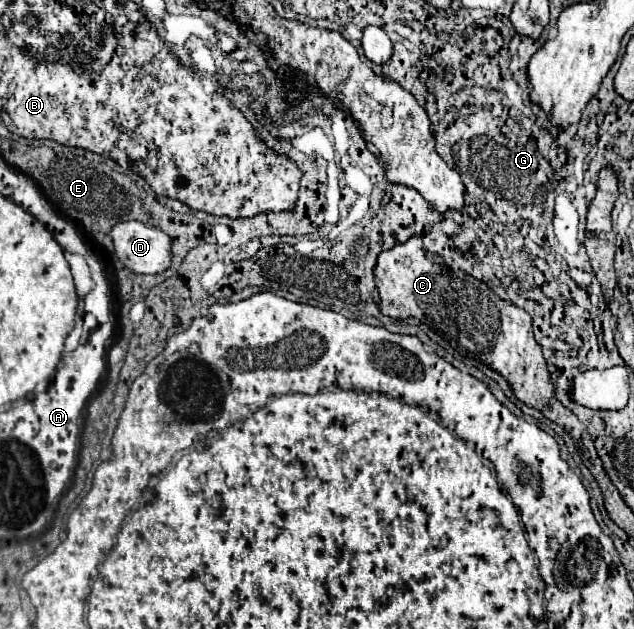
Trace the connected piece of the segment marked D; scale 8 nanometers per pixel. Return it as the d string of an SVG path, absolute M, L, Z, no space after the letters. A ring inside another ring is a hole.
M127 221L113 227L111 239L119 259L135 273L161 275L171 267L171 237L159 227Z

